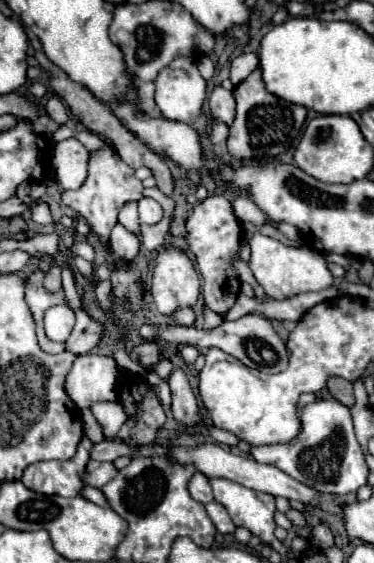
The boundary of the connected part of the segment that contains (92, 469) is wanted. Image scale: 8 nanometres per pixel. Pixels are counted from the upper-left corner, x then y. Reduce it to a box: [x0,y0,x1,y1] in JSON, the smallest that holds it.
[83,461,119,487]

